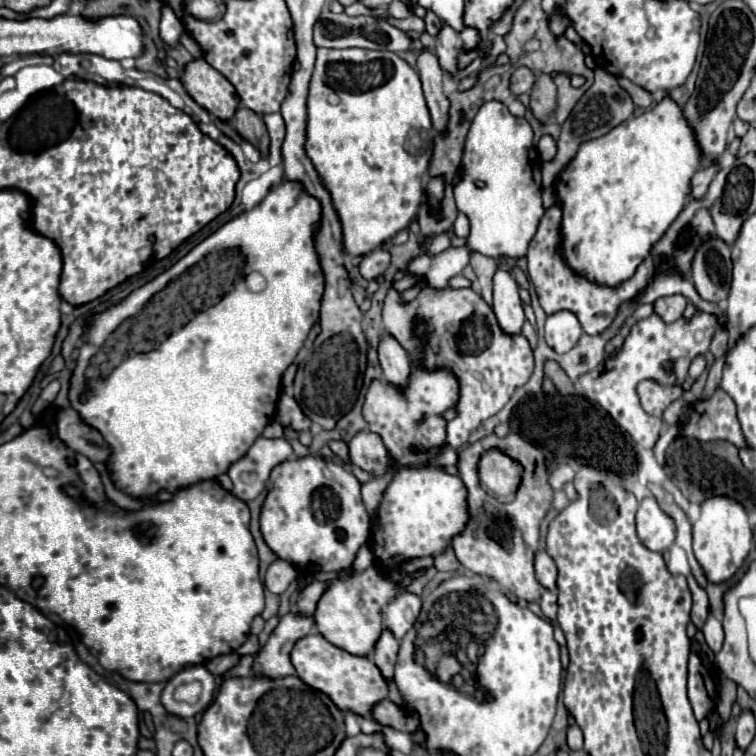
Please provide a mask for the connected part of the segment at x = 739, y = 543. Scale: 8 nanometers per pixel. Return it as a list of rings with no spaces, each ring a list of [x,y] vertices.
[[[714,495],[700,503],[700,517],[692,525],[692,547],[698,563],[706,571],[708,581],[722,583],[730,579],[738,567],[744,563],[750,545],[752,545],[752,529],[748,525],[748,513],[742,503],[730,499],[726,495]]]

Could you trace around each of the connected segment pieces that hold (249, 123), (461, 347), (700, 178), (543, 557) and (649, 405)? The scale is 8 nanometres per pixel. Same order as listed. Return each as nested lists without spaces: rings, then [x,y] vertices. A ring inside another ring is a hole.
[[[238,107],[236,115],[232,117],[232,125],[236,127],[236,131],[244,139],[248,139],[250,143],[254,143],[260,149],[262,155],[268,155],[270,139],[268,139],[266,125],[264,125],[264,121],[262,121],[262,117],[258,113],[254,113],[248,107]]]
[[[390,287],[384,299],[382,319],[384,331],[394,335],[412,357],[424,357],[424,365],[430,369],[452,369],[460,379],[458,417],[448,421],[448,447],[462,447],[468,441],[470,433],[476,431],[482,421],[496,415],[508,403],[514,389],[524,385],[532,375],[534,357],[526,337],[504,335],[504,331],[500,331],[496,323],[492,307],[474,289],[426,287],[412,303],[400,305],[398,291]],[[414,317],[420,317],[428,323],[430,337],[426,347],[420,347],[420,341],[414,337]]]
[[[712,163],[710,167],[704,167],[704,169],[698,169],[694,173],[694,177],[690,179],[690,199],[704,199],[706,191],[708,191],[708,185],[712,181],[712,177],[716,175],[716,171],[720,169],[718,163]]]
[[[538,551],[536,559],[534,559],[534,569],[536,569],[536,579],[550,589],[552,593],[556,593],[556,565],[552,561],[552,557],[546,551]]]
[[[642,381],[638,387],[638,395],[644,411],[654,417],[660,417],[672,401],[682,397],[682,387],[660,387],[652,381]]]

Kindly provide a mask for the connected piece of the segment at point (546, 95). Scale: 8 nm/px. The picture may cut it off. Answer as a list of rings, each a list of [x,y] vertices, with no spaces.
[[[538,73],[536,83],[530,91],[530,109],[544,123],[544,121],[548,121],[552,107],[556,107],[556,85],[552,83],[550,75]]]

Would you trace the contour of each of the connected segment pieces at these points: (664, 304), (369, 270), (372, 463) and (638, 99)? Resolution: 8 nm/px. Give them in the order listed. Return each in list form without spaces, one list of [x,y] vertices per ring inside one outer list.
[[[670,295],[670,297],[660,297],[660,299],[654,303],[654,309],[656,309],[656,313],[658,313],[664,321],[672,323],[672,321],[676,321],[678,317],[682,317],[686,303],[688,303],[688,299],[686,299],[684,295]]]
[[[376,249],[376,251],[362,257],[358,269],[366,281],[372,281],[372,279],[380,277],[388,265],[390,265],[390,255],[384,249]]]
[[[370,431],[356,433],[348,441],[348,451],[350,451],[350,461],[368,471],[372,477],[384,475],[388,471],[388,451],[384,451],[384,443],[380,443],[378,435],[372,435]]]
[[[620,77],[618,83],[620,83],[620,87],[624,87],[624,89],[628,91],[628,95],[632,97],[632,101],[634,101],[638,107],[650,107],[652,95],[650,95],[648,91],[644,91],[642,87],[636,87],[632,81],[628,81],[628,79],[624,79],[624,77]]]

